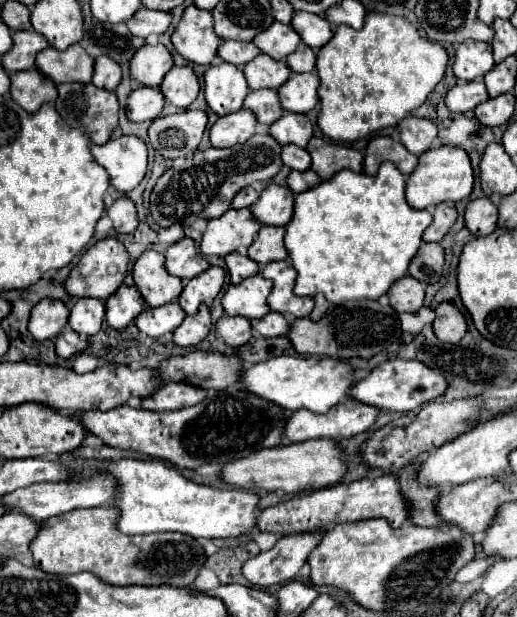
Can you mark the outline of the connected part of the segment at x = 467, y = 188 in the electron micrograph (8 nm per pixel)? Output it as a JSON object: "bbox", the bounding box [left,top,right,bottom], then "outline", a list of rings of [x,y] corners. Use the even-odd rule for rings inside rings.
{"bbox":[406,145,474,209],"outline":[[[450,145],[432,147],[418,157],[414,175],[408,175],[406,179],[406,201],[414,209],[426,209],[438,203],[454,203],[458,199],[464,199],[470,195],[472,187],[474,187],[474,173],[466,151]]]}

